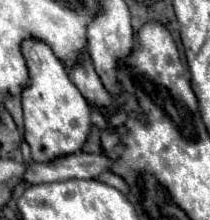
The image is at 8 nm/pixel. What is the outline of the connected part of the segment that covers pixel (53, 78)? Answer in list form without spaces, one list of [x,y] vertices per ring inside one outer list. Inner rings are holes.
[[[27,39],[23,43],[23,53],[27,59],[27,69],[31,83],[21,93],[23,115],[25,115],[25,141],[31,147],[31,155],[35,163],[47,163],[63,155],[71,155],[83,149],[91,133],[91,107],[75,89],[63,63],[53,55],[51,47]]]

